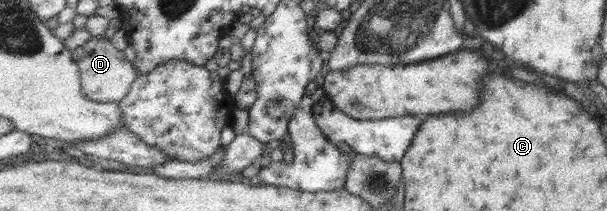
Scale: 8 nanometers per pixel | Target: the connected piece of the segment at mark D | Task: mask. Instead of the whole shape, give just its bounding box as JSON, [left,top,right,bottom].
[71,37,140,102]

